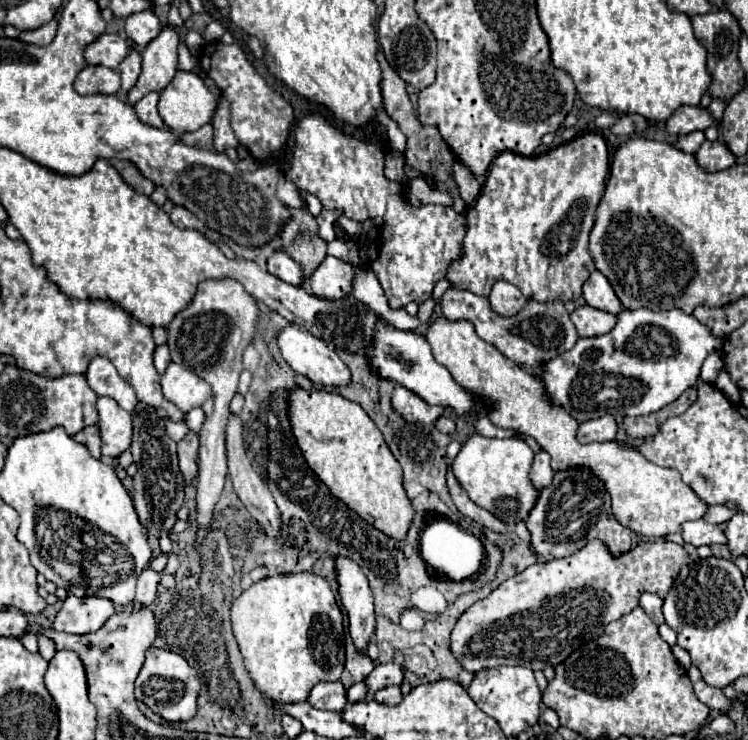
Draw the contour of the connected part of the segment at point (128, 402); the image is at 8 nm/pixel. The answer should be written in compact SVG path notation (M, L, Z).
M94 358L86 370L86 380L88 386L98 394L98 396L108 396L118 402L120 408L126 412L132 412L134 406L138 404L134 390L130 384L126 384L114 364L106 358Z

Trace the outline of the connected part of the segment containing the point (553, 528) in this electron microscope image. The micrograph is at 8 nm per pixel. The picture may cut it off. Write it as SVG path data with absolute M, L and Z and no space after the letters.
M584 468L556 472L552 484L540 492L534 508L524 522L530 530L530 544L536 556L546 562L572 556L574 552L582 550L592 538L600 540L612 556L626 554L632 542L630 528L622 528L614 520L610 512L610 496L602 488L602 482Z

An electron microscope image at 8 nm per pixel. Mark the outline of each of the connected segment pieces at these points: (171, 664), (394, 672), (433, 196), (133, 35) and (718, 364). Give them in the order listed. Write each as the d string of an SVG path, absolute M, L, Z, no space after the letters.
M154 646L146 650L146 662L136 678L136 692L134 692L136 700L144 702L164 720L180 722L180 720L190 720L196 714L198 690L200 690L198 674L188 666L188 662L182 656Z
M388 662L388 664L378 664L370 676L366 678L368 686L370 686L370 694L374 694L378 688L386 688L392 684L402 684L404 680L404 670L400 664Z
M422 178L408 182L408 196L410 196L410 204L442 204L442 206L454 204L448 192L432 190Z
M152 10L136 12L134 16L126 18L126 34L140 48L152 42L158 36L158 32L160 32L160 22Z
M714 352L714 354L708 358L708 362L704 362L700 378L702 378L706 384L714 384L716 378L718 378L718 374L722 372L722 368L724 368L722 356L720 356L720 352Z

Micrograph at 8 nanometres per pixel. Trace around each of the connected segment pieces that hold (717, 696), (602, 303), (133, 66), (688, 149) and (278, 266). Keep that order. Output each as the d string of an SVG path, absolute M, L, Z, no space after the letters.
M692 666L692 668L688 670L688 676L690 676L690 682L692 682L694 692L696 692L696 696L698 696L700 702L704 702L706 706L710 706L710 708L712 708L714 712L718 712L718 714L728 714L728 712L732 710L732 700L724 696L722 688L716 688L716 686L706 684L706 682L702 680L698 668Z
M592 272L592 276L584 284L584 300L588 306L604 310L614 316L622 310L622 302L618 300L612 284L602 272Z
M130 50L130 56L126 56L126 60L122 60L122 64L118 66L118 74L122 78L122 88L120 88L120 96L126 96L132 86L136 84L138 76L140 76L140 64L142 64L142 58L138 54L138 50Z
M692 132L692 134L686 134L686 136L680 136L678 142L676 142L676 148L686 152L686 154L696 154L696 150L700 148L700 144L704 142L704 132Z
M274 252L268 258L268 272L292 286L302 286L306 280L302 266L298 262L294 262L286 252Z

